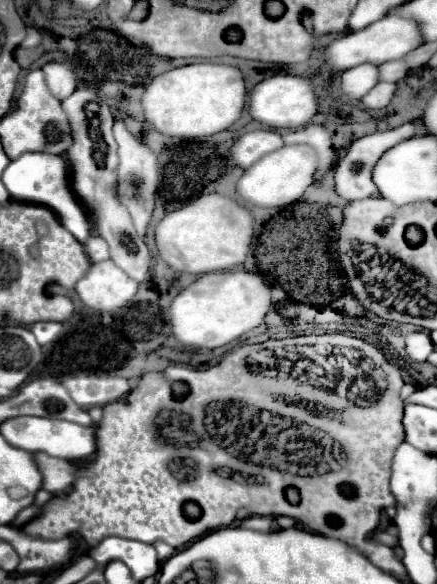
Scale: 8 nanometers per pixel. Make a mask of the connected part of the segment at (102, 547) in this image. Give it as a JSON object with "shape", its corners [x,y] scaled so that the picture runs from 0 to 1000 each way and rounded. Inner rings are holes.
{"shape":[[[245,921],[227,935],[208,938],[213,945],[204,949],[227,969],[240,969],[245,962],[263,959],[263,949],[272,949],[272,932],[277,928],[304,928],[304,925],[272,925],[272,921]]]}

